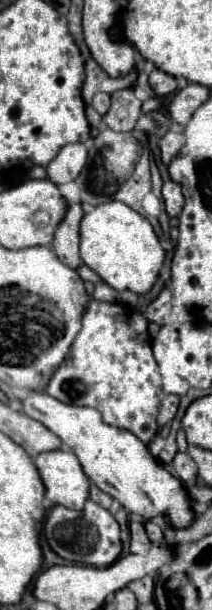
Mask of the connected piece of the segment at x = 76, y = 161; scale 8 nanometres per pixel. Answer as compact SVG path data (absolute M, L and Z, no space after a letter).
M67 144L49 162L47 176L55 184L65 184L65 182L77 180L85 162L87 162L87 148L83 144Z

